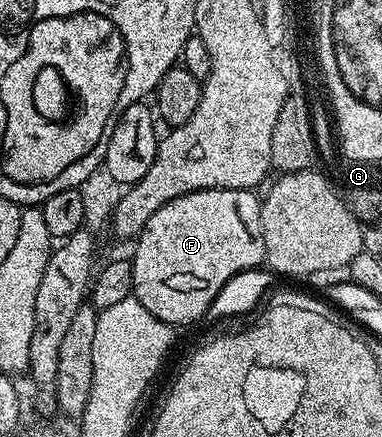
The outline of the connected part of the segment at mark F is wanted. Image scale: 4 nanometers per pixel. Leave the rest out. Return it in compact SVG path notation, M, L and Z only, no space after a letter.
M248 188L199 190L191 194L183 194L171 202L167 202L159 210L155 210L155 214L151 214L151 218L136 237L137 249L134 250L133 256L131 255L131 263L133 265L133 295L137 297L139 302L143 302L143 306L147 306L147 310L151 310L151 314L155 314L155 318L174 326L193 324L201 315L204 317L208 313L212 300L219 294L219 290L222 290L223 286L226 285L228 279L234 278L241 271L251 271L262 267L265 259L265 247L263 246L263 226L261 225L261 200L259 196L256 196L257 194L256 191Z

